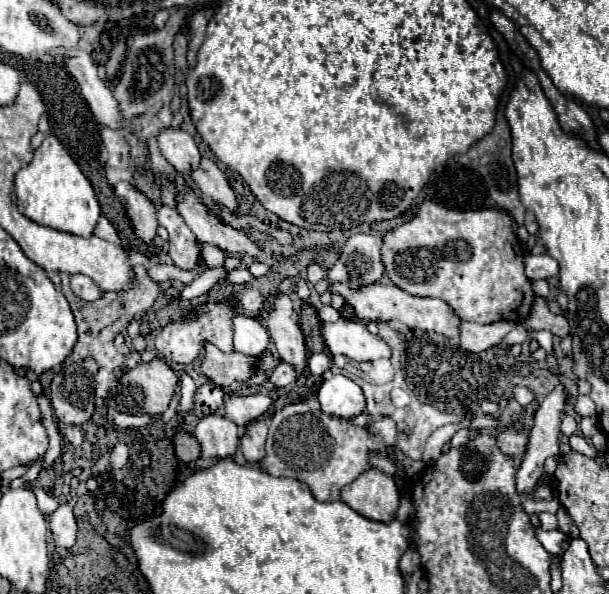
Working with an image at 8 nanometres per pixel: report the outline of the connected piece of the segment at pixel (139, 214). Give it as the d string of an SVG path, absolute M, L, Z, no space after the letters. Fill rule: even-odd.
M123 181L114 186L114 193L121 198L123 207L127 209L127 215L133 223L135 233L147 243L153 243L153 237L157 233L157 207L151 203L141 191L135 189L131 181Z

